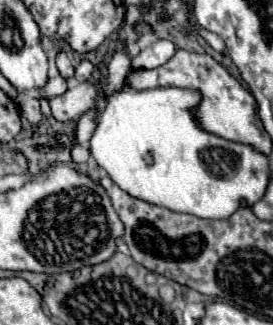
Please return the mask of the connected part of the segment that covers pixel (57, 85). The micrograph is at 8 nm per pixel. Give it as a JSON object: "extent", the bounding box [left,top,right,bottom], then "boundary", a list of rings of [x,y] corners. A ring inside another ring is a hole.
{"extent":[41,76,69,118],"boundary":[[[63,76],[49,78],[49,82],[41,88],[41,110],[43,110],[45,118],[51,115],[51,111],[45,111],[45,108],[49,108],[49,98],[57,96],[57,94],[65,94],[67,88],[69,88],[69,82]]]}

